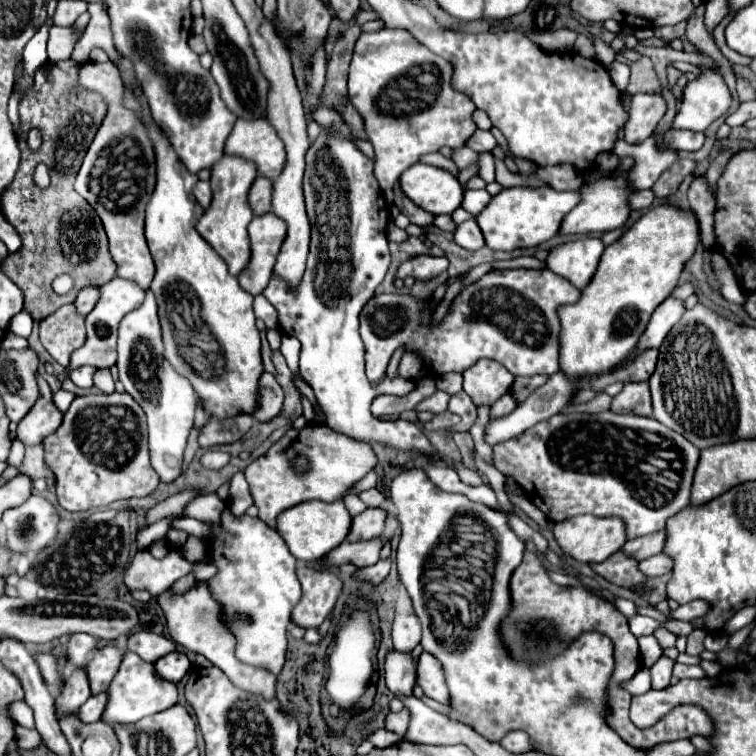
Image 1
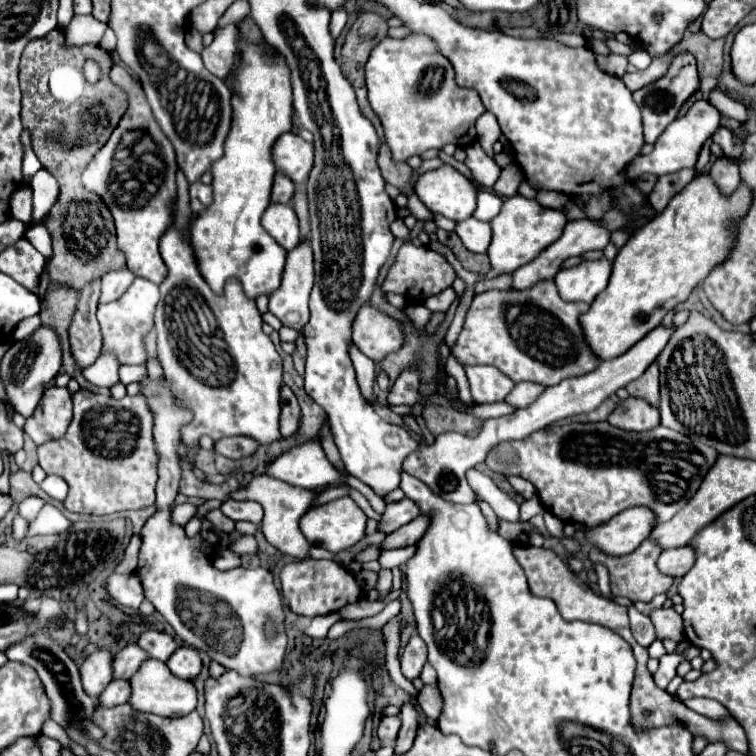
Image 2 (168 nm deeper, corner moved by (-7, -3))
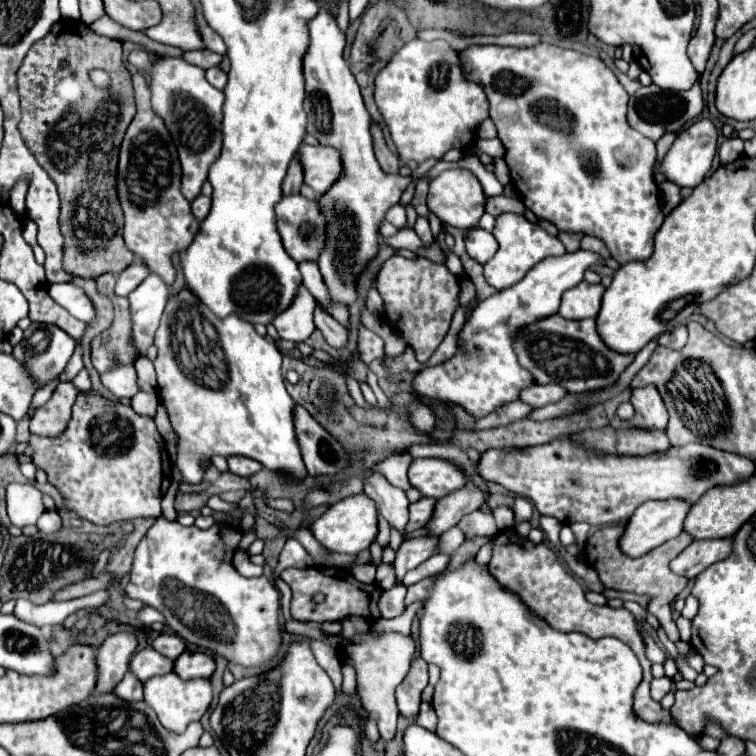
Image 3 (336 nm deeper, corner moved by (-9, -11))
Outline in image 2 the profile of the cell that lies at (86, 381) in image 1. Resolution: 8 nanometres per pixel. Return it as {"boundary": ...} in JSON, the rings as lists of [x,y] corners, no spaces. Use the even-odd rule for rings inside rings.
{"boundary":[[[108,352],[108,354],[102,354],[92,366],[84,368],[84,376],[90,384],[112,388],[114,384],[120,382],[118,368],[120,368],[120,362],[116,360],[116,356],[112,352]]]}

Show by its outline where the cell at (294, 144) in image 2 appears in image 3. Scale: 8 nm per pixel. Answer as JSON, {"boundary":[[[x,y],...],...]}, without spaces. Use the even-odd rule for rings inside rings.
{"boundary":[[[302,144],[296,156],[304,170],[304,184],[314,188],[318,196],[326,192],[330,184],[334,184],[334,180],[338,178],[338,172],[342,170],[338,152],[334,152],[334,148],[328,148],[328,146]]]}

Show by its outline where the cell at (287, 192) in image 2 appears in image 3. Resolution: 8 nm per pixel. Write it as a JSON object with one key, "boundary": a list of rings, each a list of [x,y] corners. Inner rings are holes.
{"boundary":[[[294,158],[288,166],[288,174],[282,182],[282,194],[290,196],[290,194],[300,194],[300,186],[302,186],[302,166],[298,164],[298,160]]]}

